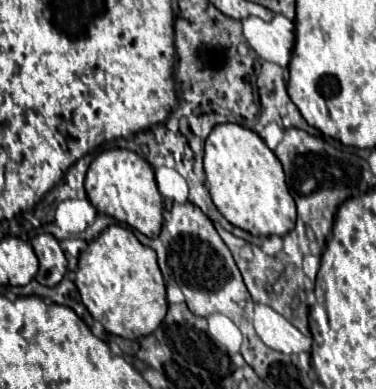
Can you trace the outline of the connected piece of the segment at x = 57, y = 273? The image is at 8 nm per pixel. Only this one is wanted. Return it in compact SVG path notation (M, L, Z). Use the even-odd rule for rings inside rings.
M38 234L30 244L40 260L36 280L44 286L56 286L66 274L66 256L60 242L52 234Z

